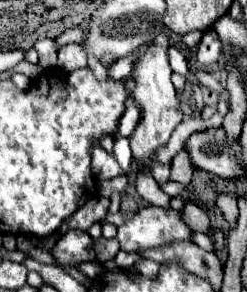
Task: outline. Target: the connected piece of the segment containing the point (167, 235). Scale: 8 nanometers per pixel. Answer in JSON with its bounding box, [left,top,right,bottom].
[117,206,193,252]

